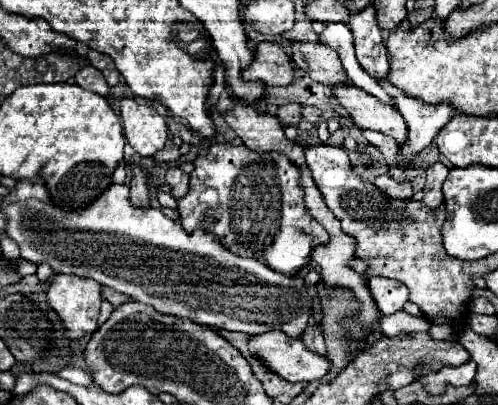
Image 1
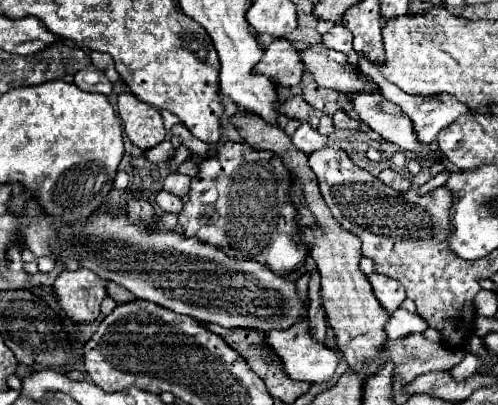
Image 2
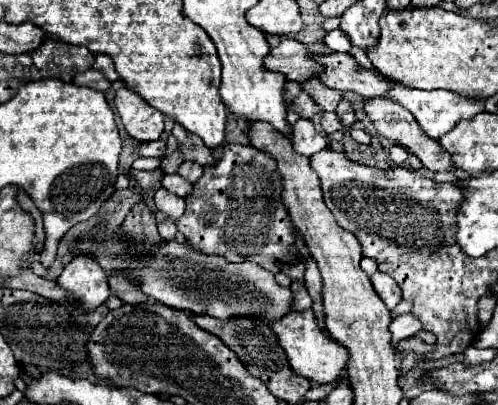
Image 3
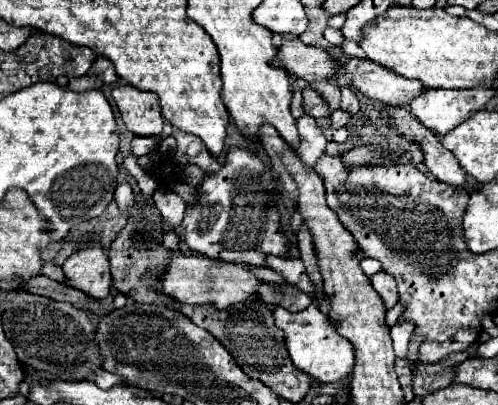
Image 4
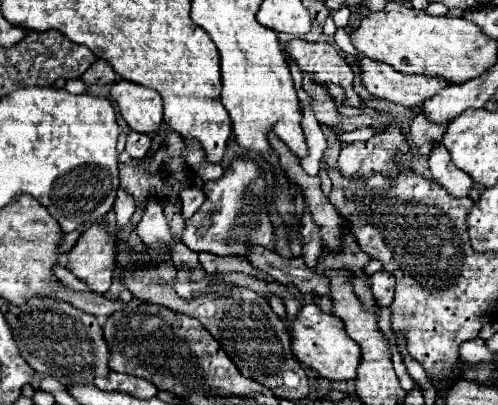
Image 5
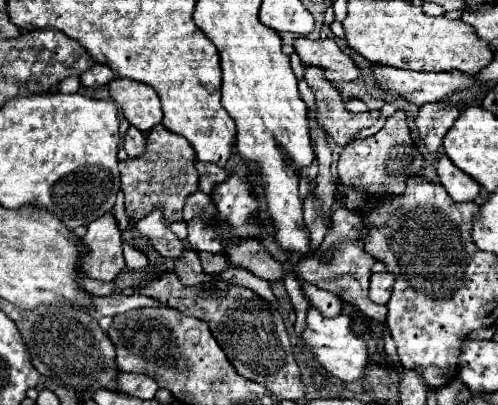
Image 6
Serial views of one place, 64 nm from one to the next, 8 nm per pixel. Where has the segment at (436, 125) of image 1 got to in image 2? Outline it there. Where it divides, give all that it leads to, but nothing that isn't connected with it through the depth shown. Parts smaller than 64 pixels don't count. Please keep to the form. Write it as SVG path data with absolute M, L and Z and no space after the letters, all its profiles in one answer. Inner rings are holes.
M360 56L360 60L358 60L358 68L360 68L360 72L364 72L368 78L372 78L376 84L380 84L380 92L382 92L384 98L388 98L390 102L398 104L398 106L404 110L404 114L408 114L408 118L412 120L414 130L416 130L420 142L426 142L426 144L434 142L436 136L438 136L444 128L448 128L458 116L462 116L462 114L474 114L474 110L470 110L466 104L460 104L460 102L458 102L456 98L452 98L450 94L416 96L416 94L408 94L408 92L404 92L402 88L396 88L394 84L390 84L390 82L380 74L378 66L372 64L372 62L368 62L368 60L364 60L364 56Z

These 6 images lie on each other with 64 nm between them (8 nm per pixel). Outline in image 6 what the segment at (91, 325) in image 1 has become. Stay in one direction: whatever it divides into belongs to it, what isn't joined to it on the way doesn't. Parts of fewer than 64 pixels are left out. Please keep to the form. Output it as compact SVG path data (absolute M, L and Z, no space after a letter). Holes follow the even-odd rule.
M108 212L108 214L100 216L100 220L94 220L92 224L88 224L88 232L82 238L82 244L90 252L82 264L82 270L88 276L110 282L126 266L124 254L122 254L120 228L118 228L118 222L112 212Z

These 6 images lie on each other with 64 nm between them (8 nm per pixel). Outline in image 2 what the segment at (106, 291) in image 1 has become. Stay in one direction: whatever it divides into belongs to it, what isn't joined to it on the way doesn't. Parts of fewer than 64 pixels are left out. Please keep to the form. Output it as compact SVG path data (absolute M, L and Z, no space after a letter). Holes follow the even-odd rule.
M106 282L106 290L108 290L108 296L112 296L118 304L122 304L122 302L132 302L132 300L136 300L134 296L132 296L132 292L128 292L126 288L120 288L118 284L112 284L112 282Z

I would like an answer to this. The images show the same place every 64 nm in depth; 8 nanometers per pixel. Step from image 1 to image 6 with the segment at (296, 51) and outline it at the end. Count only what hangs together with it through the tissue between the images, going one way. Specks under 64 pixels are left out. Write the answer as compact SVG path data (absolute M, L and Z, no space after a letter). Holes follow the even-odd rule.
M380 64L374 66L374 72L376 82L382 84L382 88L412 100L416 106L438 102L452 92L460 92L470 88L470 84L476 84L476 76L468 76L464 72L412 72Z

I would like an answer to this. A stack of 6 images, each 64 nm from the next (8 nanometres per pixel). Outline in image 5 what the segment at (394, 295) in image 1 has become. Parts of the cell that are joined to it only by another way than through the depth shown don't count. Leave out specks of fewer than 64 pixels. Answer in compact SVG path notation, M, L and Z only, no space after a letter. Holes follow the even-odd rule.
M380 270L370 276L370 288L378 306L390 306L394 298L394 276L386 270Z

